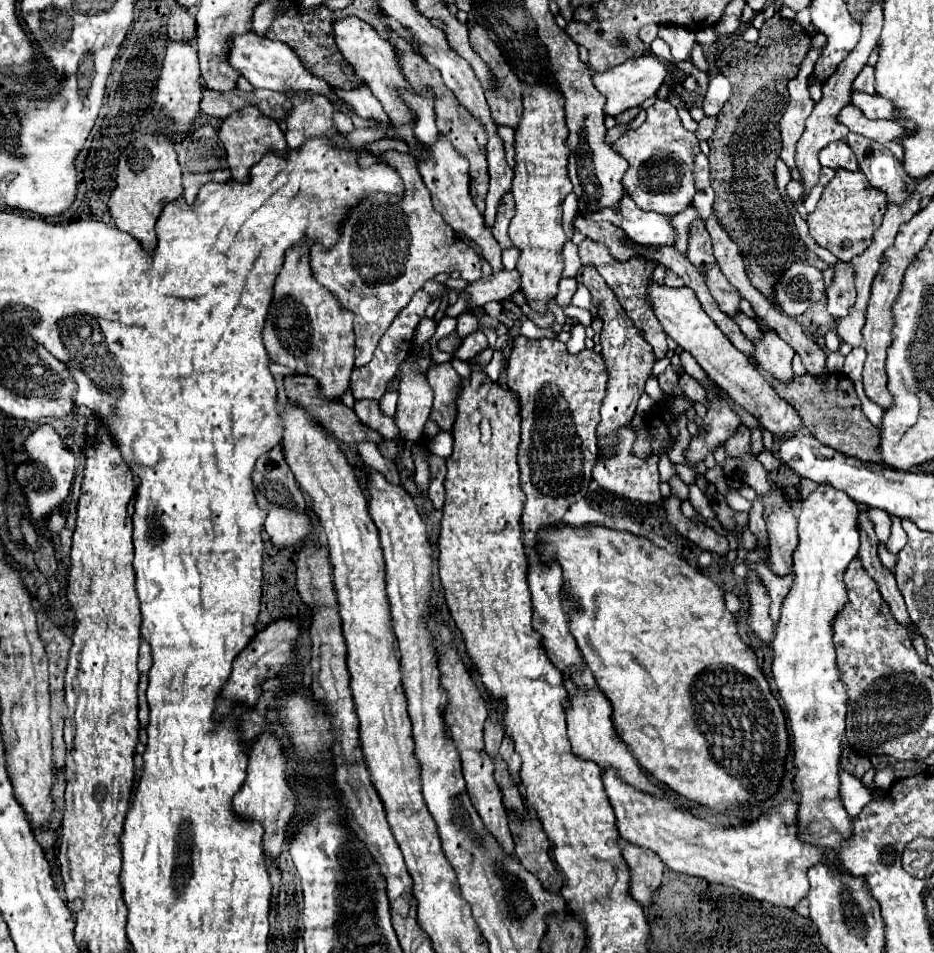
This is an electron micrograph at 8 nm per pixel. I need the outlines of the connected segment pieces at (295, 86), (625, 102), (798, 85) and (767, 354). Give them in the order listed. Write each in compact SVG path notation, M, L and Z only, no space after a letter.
M252 31L248 33L240 33L236 37L230 37L230 49L228 49L228 63L240 71L242 77L246 77L250 81L252 87L262 87L262 89L272 89L272 91L280 91L280 93L306 93L306 91L314 91L314 93L322 93L326 95L332 103L338 103L340 99L330 91L330 85L322 79L316 79L312 73L308 73L300 59L296 57L296 53L284 45L282 41L270 41L266 37L260 37Z
M652 53L640 55L636 59L628 59L622 65L604 71L604 73L594 73L594 85L596 89L606 97L606 105L604 105L604 113L608 115L618 115L630 107L638 107L642 105L648 97L654 97L660 89L660 85L664 83L668 75L666 65Z
M812 47L806 55L806 59L800 65L800 71L794 79L788 81L788 93L790 93L790 103L788 109L780 121L780 129L782 129L782 151L780 157L784 159L784 163L794 169L794 151L796 151L796 141L800 139L802 131L804 131L804 121L806 117L812 113L814 109L814 101L808 93L808 77L816 65L816 61L820 59L822 47Z
M766 327L764 339L756 343L756 355L754 355L756 365L766 373L770 373L774 379L786 381L788 385L794 379L790 365L792 357L794 357L794 349L786 341L782 341L772 329Z

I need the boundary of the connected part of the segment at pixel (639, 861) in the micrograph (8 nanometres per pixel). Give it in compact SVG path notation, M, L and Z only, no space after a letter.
M622 845L622 857L630 869L630 895L644 907L648 907L652 903L652 893L658 889L662 873L664 873L664 863L660 861L660 857L656 857L650 849L640 849L638 845Z

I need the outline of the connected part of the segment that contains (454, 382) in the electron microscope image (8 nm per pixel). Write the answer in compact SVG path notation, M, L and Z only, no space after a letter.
M440 363L428 369L426 379L434 391L434 407L432 407L430 419L442 431L450 431L456 417L454 399L460 391L460 375L452 369L450 363Z

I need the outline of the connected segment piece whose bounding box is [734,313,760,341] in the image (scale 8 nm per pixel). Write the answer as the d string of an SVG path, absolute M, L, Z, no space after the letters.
M740 313L740 315L736 315L736 317L734 317L734 321L738 323L740 331L742 331L750 341L756 341L756 337L760 337L760 329L758 329L756 321L754 321L754 319L750 319L748 315Z

